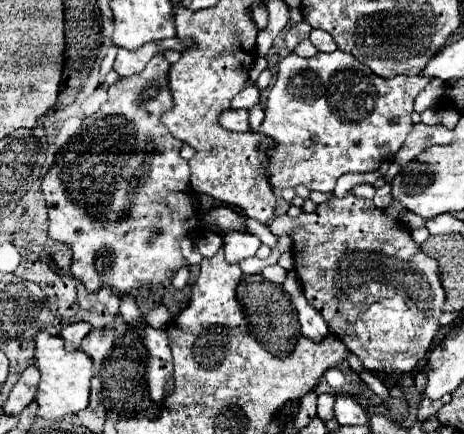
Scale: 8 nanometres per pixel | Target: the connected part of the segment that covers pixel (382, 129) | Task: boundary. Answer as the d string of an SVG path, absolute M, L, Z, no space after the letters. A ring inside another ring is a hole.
M318 52L316 56L312 58L300 58L296 54L288 54L286 58L280 60L278 64L278 74L276 74L276 82L268 94L268 102L266 102L266 118L264 122L260 124L260 134L264 134L266 138L270 138L274 142L274 148L268 150L270 158L268 158L268 164L270 164L270 184L274 188L296 188L296 186L306 186L308 190L318 190L318 192L332 192L334 190L334 184L336 180L346 174L346 172L372 172L388 154L396 154L402 146L402 142L406 140L406 136L410 134L412 130L412 120L410 120L410 114L414 112L414 98L418 96L418 92L430 82L430 78L426 76L394 76L394 78L380 78L376 74L372 74L370 68L362 66L362 62L354 60L350 54L346 52L332 52L332 54L324 54L324 52Z

